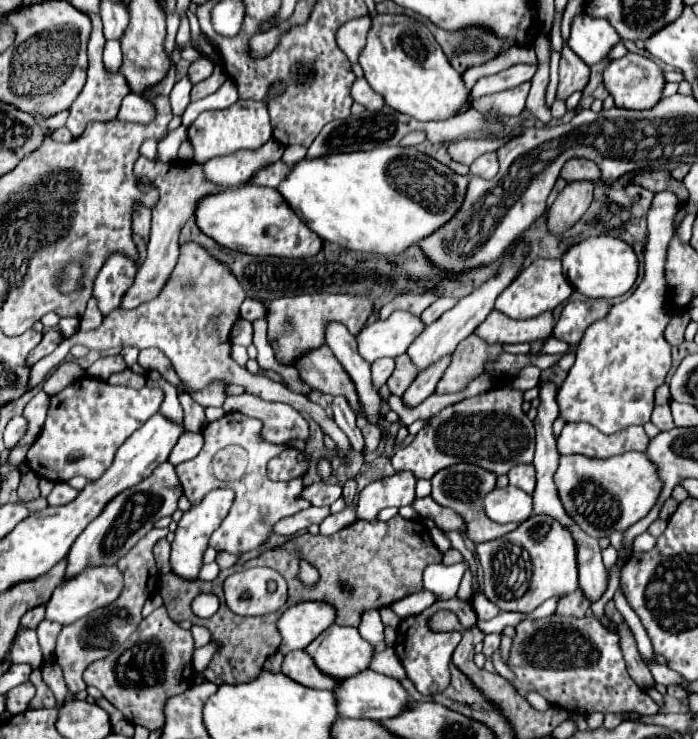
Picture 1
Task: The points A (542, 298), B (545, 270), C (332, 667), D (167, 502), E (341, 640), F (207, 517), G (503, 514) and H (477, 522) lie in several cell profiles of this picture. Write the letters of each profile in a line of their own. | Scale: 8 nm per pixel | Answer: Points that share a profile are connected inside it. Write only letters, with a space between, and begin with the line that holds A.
A B
C E
D
F
G
H

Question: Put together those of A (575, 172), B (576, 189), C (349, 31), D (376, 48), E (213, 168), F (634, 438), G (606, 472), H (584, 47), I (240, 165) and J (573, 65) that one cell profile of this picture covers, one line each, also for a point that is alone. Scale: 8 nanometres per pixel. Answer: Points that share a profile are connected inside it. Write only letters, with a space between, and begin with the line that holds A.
A
B
C
D
E I
F
G
H
J

